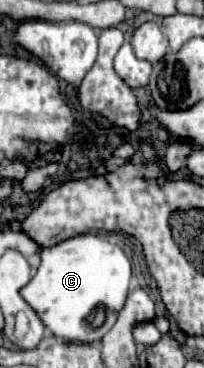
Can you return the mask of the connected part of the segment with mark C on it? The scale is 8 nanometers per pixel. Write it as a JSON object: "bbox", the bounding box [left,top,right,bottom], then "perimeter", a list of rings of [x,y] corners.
{"bbox":[21,233,131,343],"perimeter":[[[89,233],[77,235],[41,251],[37,275],[21,289],[21,297],[33,307],[53,335],[73,343],[89,343],[101,339],[117,321],[117,313],[123,309],[129,293],[131,273],[131,261],[119,245]]]}

